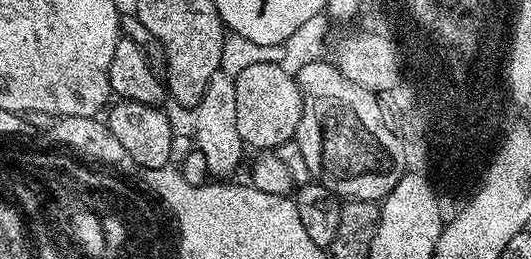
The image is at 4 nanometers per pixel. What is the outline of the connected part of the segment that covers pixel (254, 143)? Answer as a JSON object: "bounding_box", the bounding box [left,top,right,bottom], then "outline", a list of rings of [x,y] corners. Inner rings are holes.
{"bounding_box":[234,63,303,152],"outline":[[[277,63],[252,64],[240,74],[234,75],[235,95],[237,96],[237,132],[241,132],[241,140],[255,152],[271,152],[292,141],[299,127],[303,102],[299,98],[299,86],[295,83],[295,75],[285,72]]]}

